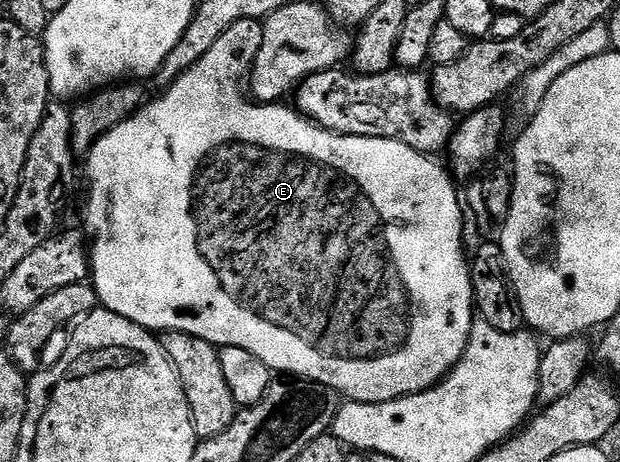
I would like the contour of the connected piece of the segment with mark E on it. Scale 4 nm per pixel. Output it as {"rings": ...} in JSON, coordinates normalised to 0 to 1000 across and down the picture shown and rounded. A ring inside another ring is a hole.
{"rings":[[[418,41],[377,45],[318,136],[263,190],[260,214],[234,221],[139,329],[142,433],[135,439],[134,489],[147,515],[155,515],[145,526],[145,613],[155,623],[160,662],[247,721],[298,716],[347,742],[350,753],[397,755],[440,805],[460,803],[460,814],[518,829],[569,872],[621,872],[694,842],[740,790],[765,688],[758,561],[748,554],[752,457],[744,424],[735,424],[721,368],[710,370],[708,357],[697,353],[703,348],[642,305],[542,292],[511,275],[469,229],[421,227],[397,206],[394,214],[387,180],[390,188],[397,141],[413,128],[424,69]]]}

